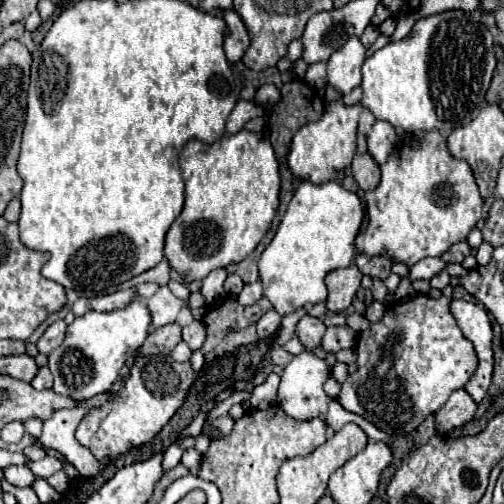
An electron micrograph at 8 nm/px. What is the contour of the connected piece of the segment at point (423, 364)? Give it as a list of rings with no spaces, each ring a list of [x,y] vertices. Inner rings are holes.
[[[417,294],[409,302],[397,302],[385,310],[385,316],[371,324],[365,332],[357,338],[357,372],[347,376],[343,382],[339,404],[363,416],[375,428],[393,434],[403,436],[411,434],[429,414],[435,414],[449,398],[451,392],[463,388],[467,380],[473,376],[477,368],[477,354],[473,350],[473,344],[461,334],[455,318],[449,312],[449,298],[431,298],[425,294]]]

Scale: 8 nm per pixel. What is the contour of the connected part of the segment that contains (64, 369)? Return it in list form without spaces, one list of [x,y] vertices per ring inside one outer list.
[[[133,302],[125,310],[113,312],[87,312],[73,320],[67,326],[67,336],[59,348],[49,354],[49,370],[53,374],[53,390],[61,396],[71,396],[75,402],[89,400],[101,392],[107,392],[115,382],[121,366],[125,364],[127,356],[139,348],[151,324],[151,316],[145,304]]]

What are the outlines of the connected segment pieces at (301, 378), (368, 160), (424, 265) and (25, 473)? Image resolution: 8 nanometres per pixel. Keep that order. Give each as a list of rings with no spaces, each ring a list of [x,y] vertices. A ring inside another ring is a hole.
[[[303,350],[299,356],[293,356],[293,360],[285,366],[281,374],[279,384],[279,406],[295,420],[311,420],[315,416],[325,416],[329,406],[329,396],[325,394],[323,386],[327,378],[331,376],[331,368],[325,360],[317,358],[313,352]]]
[[[357,154],[353,158],[353,178],[359,184],[361,190],[371,190],[377,188],[379,184],[379,166],[375,164],[375,160],[369,154]]]
[[[425,258],[425,260],[417,262],[415,266],[411,266],[409,276],[411,276],[411,280],[431,280],[437,272],[441,272],[445,268],[447,268],[445,260],[441,260],[441,258]]]
[[[7,466],[3,472],[5,480],[15,486],[31,486],[31,482],[35,480],[33,472],[27,466]]]

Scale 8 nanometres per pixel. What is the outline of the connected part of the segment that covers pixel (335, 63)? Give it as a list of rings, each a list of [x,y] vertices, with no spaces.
[[[353,36],[343,44],[343,48],[335,50],[327,62],[327,82],[337,88],[341,94],[351,92],[361,84],[361,66],[365,62],[367,46]]]

